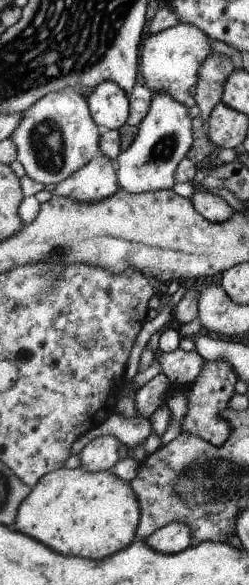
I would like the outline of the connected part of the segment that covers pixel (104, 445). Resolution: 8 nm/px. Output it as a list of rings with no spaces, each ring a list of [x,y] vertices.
[[[103,435],[89,442],[79,453],[80,468],[88,473],[108,471],[119,460],[118,449],[122,442],[114,435]]]

